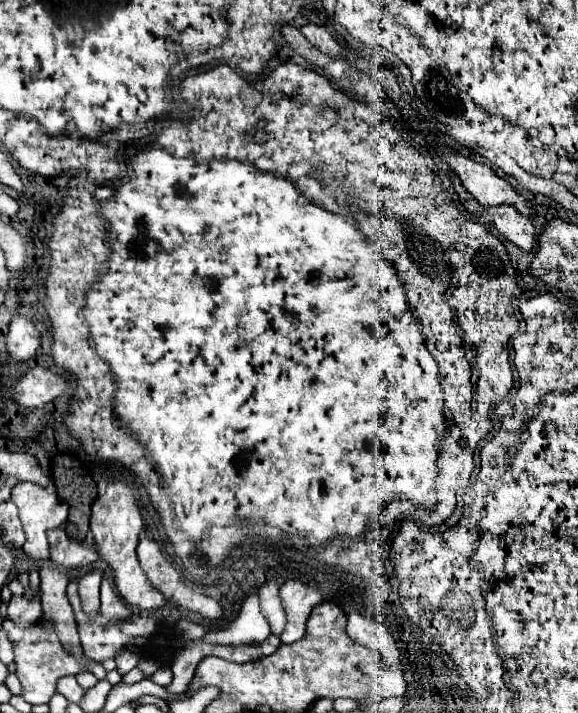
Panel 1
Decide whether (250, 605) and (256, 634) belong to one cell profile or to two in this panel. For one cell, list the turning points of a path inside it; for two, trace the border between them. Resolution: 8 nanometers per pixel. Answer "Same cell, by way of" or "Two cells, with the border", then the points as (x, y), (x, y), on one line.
Same cell, by way of (251, 620)

